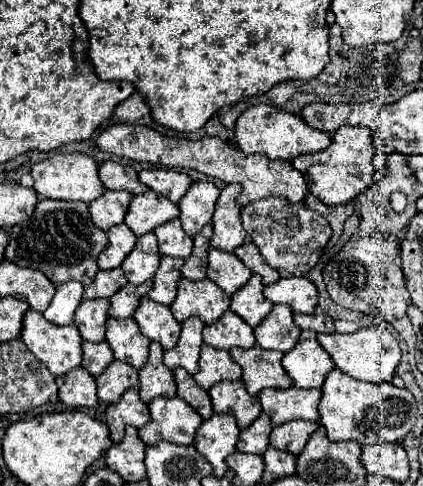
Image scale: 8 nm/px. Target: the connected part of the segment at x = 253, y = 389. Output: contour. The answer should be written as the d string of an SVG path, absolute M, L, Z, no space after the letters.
M232 347L230 351L232 361L236 361L242 367L242 381L248 389L248 393L254 397L264 387L290 387L292 379L280 365L282 353L280 351L266 351L260 347L240 349Z

